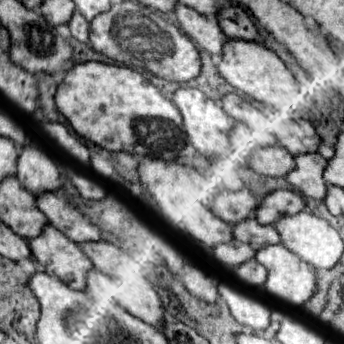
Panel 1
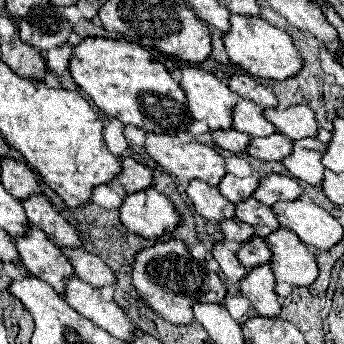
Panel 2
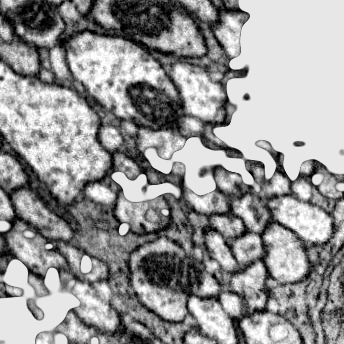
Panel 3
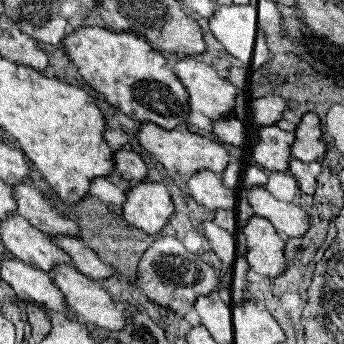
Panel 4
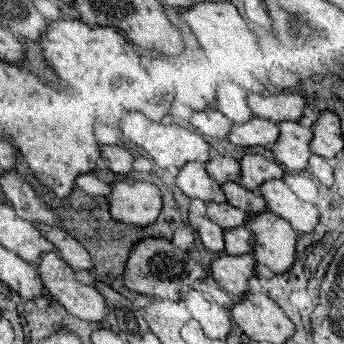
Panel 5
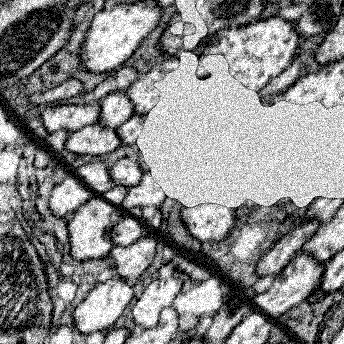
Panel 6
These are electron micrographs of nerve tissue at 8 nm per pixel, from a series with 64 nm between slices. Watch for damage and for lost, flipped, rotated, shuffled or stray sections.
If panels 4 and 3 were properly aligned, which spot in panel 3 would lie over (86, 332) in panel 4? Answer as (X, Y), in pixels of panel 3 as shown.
(74, 331)

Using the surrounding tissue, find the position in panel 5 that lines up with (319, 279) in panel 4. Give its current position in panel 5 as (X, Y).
(338, 279)

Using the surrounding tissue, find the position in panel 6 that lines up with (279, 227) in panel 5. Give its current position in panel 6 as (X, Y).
(79, 219)

